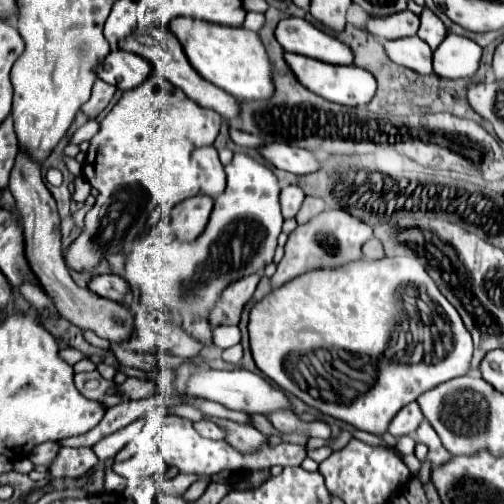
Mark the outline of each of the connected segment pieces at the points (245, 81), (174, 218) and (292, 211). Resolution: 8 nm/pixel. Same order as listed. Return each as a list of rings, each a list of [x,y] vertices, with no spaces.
[[[177,17],[169,29],[183,45],[193,69],[209,83],[243,101],[263,101],[275,95],[273,65],[257,33],[251,33],[243,27],[207,25],[205,21],[191,21],[189,17]]]
[[[195,195],[189,201],[181,201],[171,211],[171,229],[181,241],[195,241],[207,227],[213,211],[213,199],[207,195]]]
[[[297,185],[283,187],[283,191],[281,191],[281,211],[283,211],[283,217],[285,219],[295,219],[295,215],[301,209],[303,201],[305,201],[305,193],[303,193],[301,187],[297,187]]]

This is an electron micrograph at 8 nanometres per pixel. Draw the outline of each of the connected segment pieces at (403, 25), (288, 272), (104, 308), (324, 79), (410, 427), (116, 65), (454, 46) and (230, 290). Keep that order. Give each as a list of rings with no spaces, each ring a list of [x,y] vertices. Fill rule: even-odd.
[[[409,9],[403,13],[395,13],[395,17],[383,19],[369,19],[367,29],[375,33],[379,39],[399,39],[399,37],[413,37],[419,31],[419,17]]]
[[[327,209],[319,213],[319,217],[313,217],[307,225],[299,225],[287,239],[285,255],[281,263],[277,265],[275,275],[271,277],[271,289],[279,289],[287,281],[309,273],[313,269],[325,269],[325,267],[339,267],[347,265],[351,261],[363,259],[363,243],[367,243],[373,237],[373,229],[359,221],[357,217],[349,215],[347,211],[335,211]]]
[[[23,153],[17,155],[15,169],[11,171],[9,189],[11,189],[11,193],[17,201],[17,213],[19,213],[21,223],[23,223],[27,261],[29,261],[33,273],[37,275],[39,283],[43,285],[45,293],[55,303],[61,317],[71,321],[73,325],[77,325],[81,329],[89,329],[89,331],[97,333],[99,337],[103,337],[107,341],[121,343],[123,339],[127,339],[133,331],[131,315],[121,305],[117,305],[115,301],[99,297],[99,295],[93,297],[93,293],[89,289],[81,289],[73,283],[73,279],[69,275],[69,269],[67,269],[67,265],[63,261],[63,255],[61,255],[63,247],[61,247],[59,213],[57,213],[57,207],[55,207],[55,199],[41,179],[39,165],[29,161]]]
[[[285,53],[287,57],[287,63],[291,65],[293,73],[297,73],[299,81],[311,89],[313,93],[321,95],[323,99],[329,99],[333,103],[341,103],[341,105],[349,105],[349,107],[357,107],[357,105],[367,105],[371,101],[371,97],[375,95],[377,91],[377,81],[375,77],[361,69],[361,67],[343,67],[343,65],[329,65],[329,63],[321,63],[321,61],[315,61],[315,59],[309,59],[309,57],[303,57],[303,55],[291,55],[291,53]]]
[[[413,401],[409,405],[405,405],[395,417],[393,421],[389,423],[389,433],[395,435],[395,437],[401,437],[401,435],[411,435],[417,427],[419,427],[419,421],[423,421],[423,413],[419,409],[419,405]]]
[[[123,49],[111,51],[109,57],[105,57],[103,65],[99,65],[99,77],[101,77],[103,81],[115,85],[115,87],[121,89],[121,91],[129,91],[129,89],[139,87],[152,73],[159,75],[159,73],[153,71],[153,67],[151,67],[151,63],[149,63],[147,59],[143,59],[143,57],[139,57],[139,55],[131,53],[131,51],[127,53],[127,51],[123,51]]]
[[[449,33],[433,53],[433,69],[439,77],[461,79],[477,73],[483,49],[461,35]]]
[[[247,275],[221,291],[215,307],[209,313],[211,325],[237,325],[241,317],[243,305],[253,297],[257,283],[261,281],[261,275]]]

